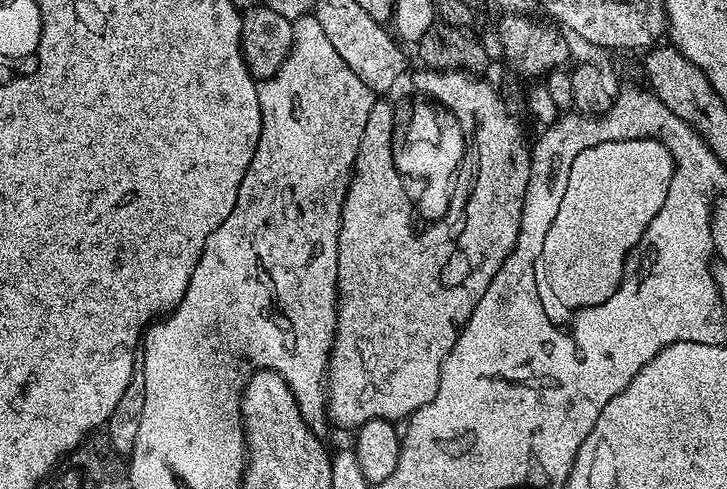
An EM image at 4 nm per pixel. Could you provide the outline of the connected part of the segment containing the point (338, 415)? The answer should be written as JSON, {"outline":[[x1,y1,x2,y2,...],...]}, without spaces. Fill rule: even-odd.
{"outline":[[394,176,376,178,376,180,358,178,358,182,351,182,350,187,354,192,348,192,344,206,358,204,358,208,364,210,364,214,362,218,360,214,356,218,356,212,350,212,352,208,344,208,340,215,338,242,346,242,346,246,338,246,336,333,332,339,332,350,328,353,326,361,326,399,328,401,328,420,336,423,340,428,355,430,361,424,371,420,407,421,418,409,426,406,436,397,440,390,440,378,445,375,444,364,447,363,448,356,459,344,461,333,476,312,477,306,489,295,488,287,496,284,496,275,500,273,496,264,502,267,504,263,500,260,500,248,492,248,492,252,488,252,488,248,476,248,476,256,472,256,472,264,468,264,468,260,452,260,452,256,448,256,448,252,452,252,452,240,448,240,448,236,440,236,440,240,436,240,436,248,428,248,427,239,424,239,424,244,420,244,420,238,412,236,414,228,412,227,410,194,402,194,406,185,398,184,398,178],[480,252,488,252,492,260,480,260]]}

